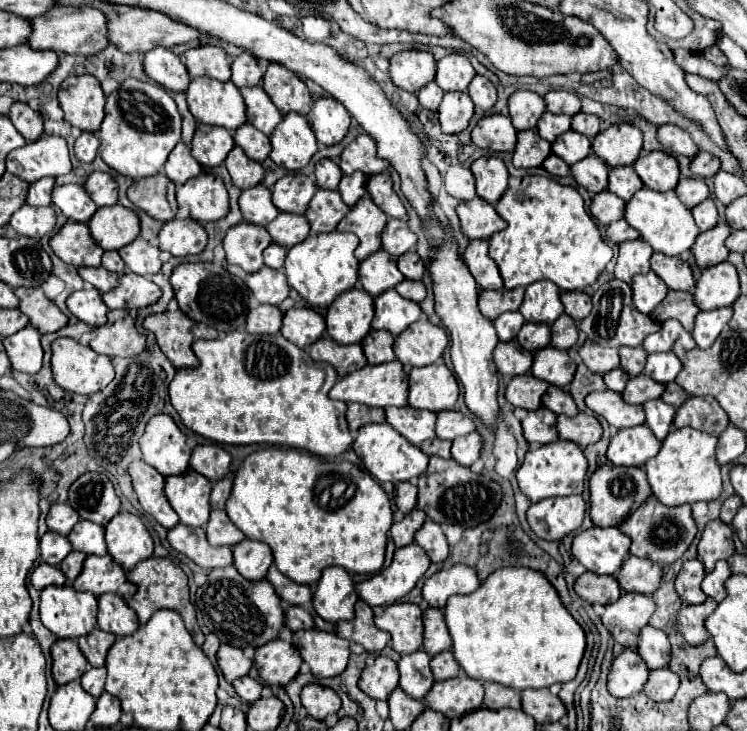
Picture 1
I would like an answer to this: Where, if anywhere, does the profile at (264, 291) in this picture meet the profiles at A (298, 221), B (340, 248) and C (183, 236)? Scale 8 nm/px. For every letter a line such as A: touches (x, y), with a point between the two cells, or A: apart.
A: apart
B: touches (287, 280)
C: apart

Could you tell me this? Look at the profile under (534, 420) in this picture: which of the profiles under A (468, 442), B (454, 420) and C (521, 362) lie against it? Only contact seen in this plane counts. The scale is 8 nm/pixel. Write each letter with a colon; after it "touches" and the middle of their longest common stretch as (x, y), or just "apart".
A: apart
B: apart
C: apart

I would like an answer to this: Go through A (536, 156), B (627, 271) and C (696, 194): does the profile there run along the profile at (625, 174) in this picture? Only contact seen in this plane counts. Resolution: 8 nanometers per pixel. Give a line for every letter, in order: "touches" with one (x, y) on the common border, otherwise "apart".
A: apart
B: apart
C: apart

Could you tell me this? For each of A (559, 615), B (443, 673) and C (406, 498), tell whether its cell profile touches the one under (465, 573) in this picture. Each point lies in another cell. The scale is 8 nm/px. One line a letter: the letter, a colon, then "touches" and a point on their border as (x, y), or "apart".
A: touches (461, 593)
B: apart
C: apart

